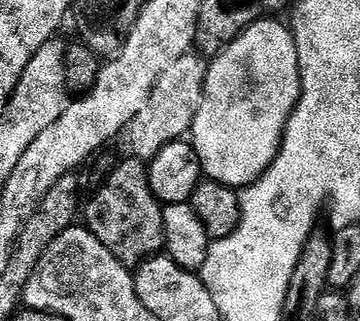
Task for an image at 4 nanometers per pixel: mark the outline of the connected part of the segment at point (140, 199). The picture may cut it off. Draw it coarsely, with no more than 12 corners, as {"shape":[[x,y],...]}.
{"shape":[[125,157],[82,219],[135,268],[165,250],[148,163]]}

